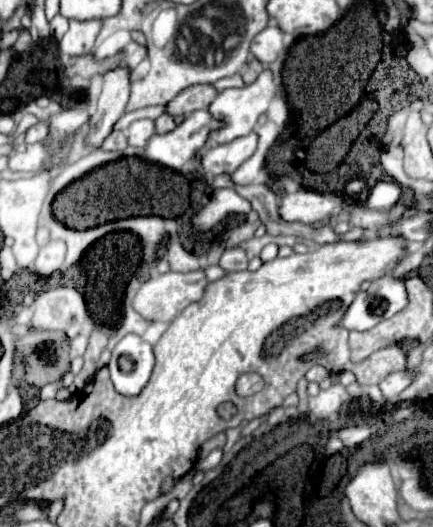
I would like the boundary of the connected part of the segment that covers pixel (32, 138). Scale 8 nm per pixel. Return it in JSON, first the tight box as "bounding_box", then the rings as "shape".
{"bounding_box":[26,123,50,143],"shape":[[[36,123],[36,125],[32,125],[32,127],[28,129],[28,133],[26,133],[26,143],[44,141],[44,139],[48,137],[48,133],[50,133],[50,129],[48,129],[46,123]]]}

